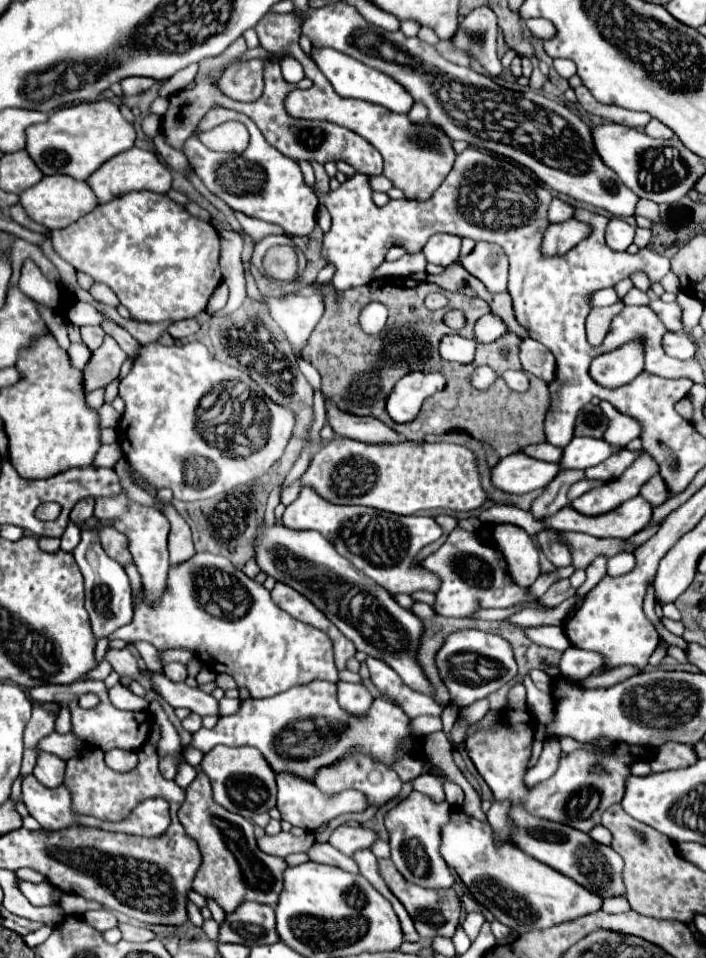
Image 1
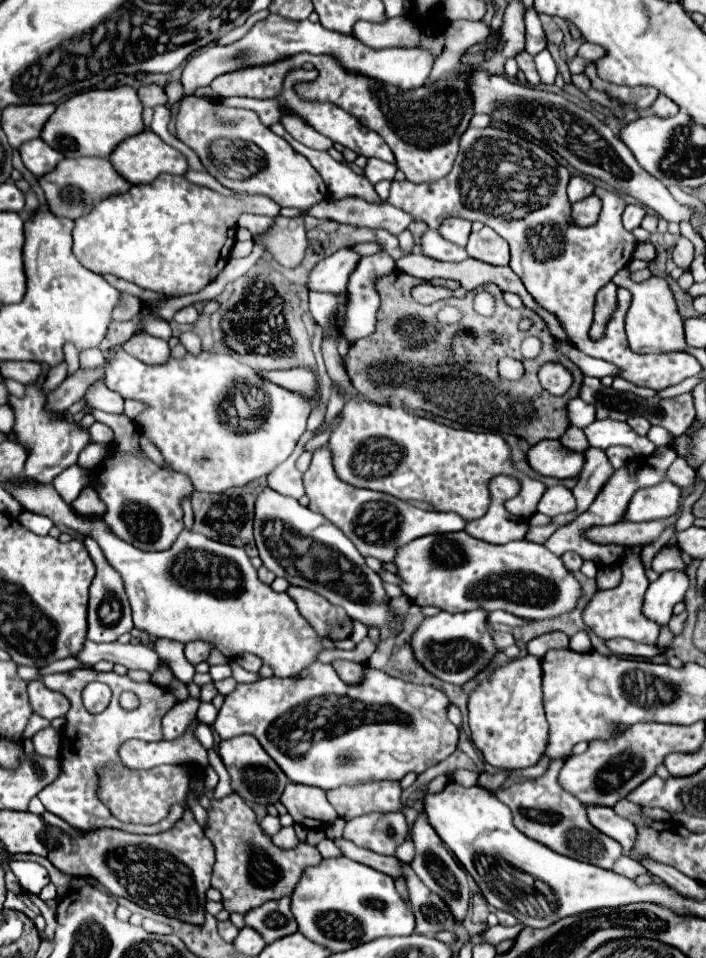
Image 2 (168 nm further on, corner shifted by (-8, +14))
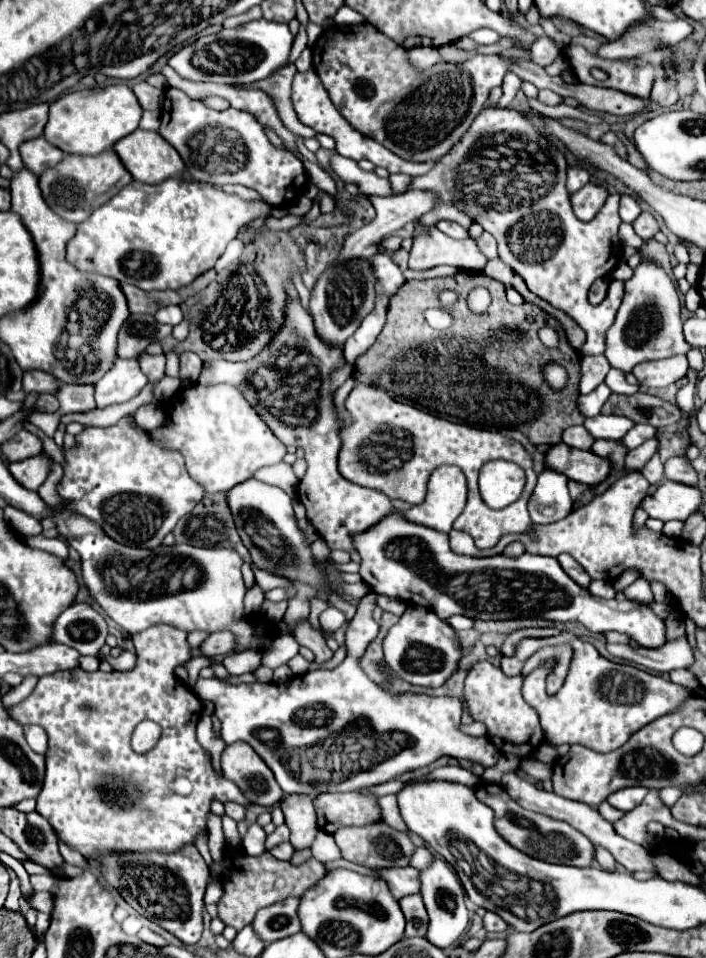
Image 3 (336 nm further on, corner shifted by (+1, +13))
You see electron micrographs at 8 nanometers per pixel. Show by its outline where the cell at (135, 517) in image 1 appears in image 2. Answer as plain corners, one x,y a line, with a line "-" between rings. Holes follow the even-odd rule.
110,446
106,458
100,464
96,492
106,504
104,520
116,536
128,540
128,544
136,544
136,548
166,550
184,530
182,500
186,496
192,498
194,486
190,478
184,482
180,474
174,474
166,468
170,466
154,464
144,452
124,454
118,450
118,446
-
122,468
126,468
124,474

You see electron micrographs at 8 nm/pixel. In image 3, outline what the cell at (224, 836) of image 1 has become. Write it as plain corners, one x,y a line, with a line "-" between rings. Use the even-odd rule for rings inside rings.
227,847
223,851
221,861
229,861
229,865
225,869
221,869
219,873
217,873
217,861
213,861
213,865
211,865
211,879
221,883
221,887
223,887
223,897
217,903
219,919
225,925
235,927
237,931
241,931
243,925
249,925
253,921
257,909
283,901
289,895
301,897
301,893
305,889
309,889
311,885
315,885
325,873
323,863
319,863
313,857
301,865
293,865
291,861
275,859
271,853
261,853
259,857
251,857
251,855
243,853
243,849
227,851

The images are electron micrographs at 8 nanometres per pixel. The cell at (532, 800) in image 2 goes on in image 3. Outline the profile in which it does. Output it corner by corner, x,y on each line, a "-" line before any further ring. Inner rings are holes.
483,783
477,787
475,793
477,793
479,801
483,801
485,805
489,805
495,811
495,829
501,833
501,837
507,843
511,843
513,847
517,847
519,851
523,851
531,857
539,857
539,859
549,861
549,863
591,867
593,857
595,857
595,847
583,833
579,833
569,823
519,807
517,801
513,801
501,785

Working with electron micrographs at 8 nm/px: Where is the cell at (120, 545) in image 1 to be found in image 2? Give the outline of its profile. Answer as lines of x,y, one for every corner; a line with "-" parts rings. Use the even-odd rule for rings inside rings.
88,486
80,492
80,496
72,502
72,508
76,512
84,512
84,514
92,514
92,512
96,512
100,516
104,514
104,502
98,498
98,494
92,486

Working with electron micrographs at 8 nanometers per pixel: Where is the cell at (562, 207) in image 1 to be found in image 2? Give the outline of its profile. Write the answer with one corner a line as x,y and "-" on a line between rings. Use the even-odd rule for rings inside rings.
574,176
570,180
570,184
568,184
568,198
570,198
570,202
578,202
582,198
588,198
592,192
594,192
594,184
588,182
582,176

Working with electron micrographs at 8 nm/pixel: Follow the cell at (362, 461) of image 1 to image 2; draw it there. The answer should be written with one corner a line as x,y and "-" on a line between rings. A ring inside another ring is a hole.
350,398
342,410
338,426
330,434
328,446
332,448
336,474
358,488
370,488
392,494
400,500
420,500
432,504
438,512
456,512
466,522
478,520
488,510
488,480
496,474
516,474
522,482
520,496
516,496
516,508
508,508
518,518
530,518
536,512
536,504
542,498
546,486
520,472
512,462
512,450
499,432
473,432
464,428
450,428
434,420
414,416
402,406
378,406
366,398

